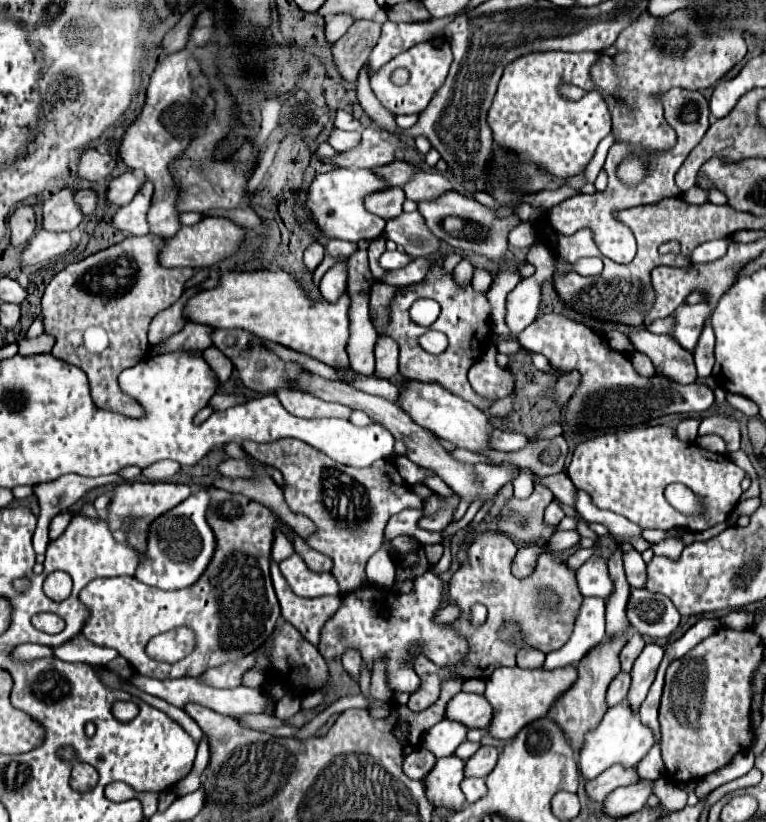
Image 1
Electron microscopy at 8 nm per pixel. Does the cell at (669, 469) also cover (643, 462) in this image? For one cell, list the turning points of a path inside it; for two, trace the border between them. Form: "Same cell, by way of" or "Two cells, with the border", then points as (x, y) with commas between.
Same cell, by way of (655, 468)

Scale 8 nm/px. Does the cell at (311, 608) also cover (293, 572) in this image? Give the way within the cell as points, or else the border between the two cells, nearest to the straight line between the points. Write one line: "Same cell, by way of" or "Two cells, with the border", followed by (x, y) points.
Two cells, with the border (277, 561), (279, 570), (287, 581), (287, 586), (290, 586), (292, 593), (295, 593), (298, 597), (314, 598), (339, 594)

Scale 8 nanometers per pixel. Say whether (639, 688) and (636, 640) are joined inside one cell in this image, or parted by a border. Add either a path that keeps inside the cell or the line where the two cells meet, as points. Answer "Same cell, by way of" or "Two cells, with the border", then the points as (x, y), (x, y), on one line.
Two cells, with the border (630, 672), (632, 670), (634, 661), (638, 658), (638, 655), (642, 653), (644, 647), (647, 645)

